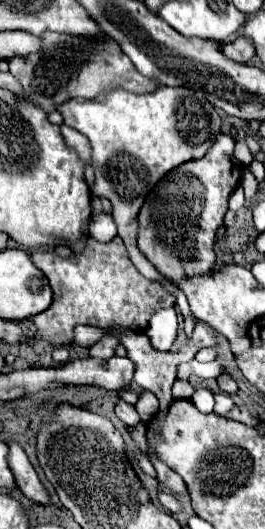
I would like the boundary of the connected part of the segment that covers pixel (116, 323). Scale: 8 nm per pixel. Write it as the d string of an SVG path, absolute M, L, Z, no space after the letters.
M119 236L105 244L89 238L85 250L71 258L59 258L55 252L35 250L31 260L49 278L53 288L51 306L33 316L33 324L41 338L49 344L71 344L73 340L67 340L67 336L73 336L73 330L79 324L143 332L157 310L175 306L175 296L171 292L167 292L159 282L139 276Z

